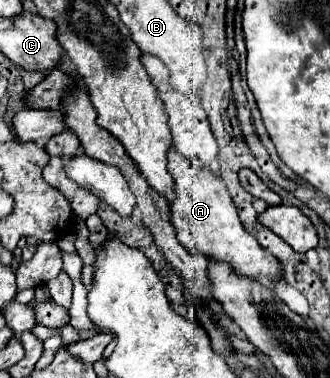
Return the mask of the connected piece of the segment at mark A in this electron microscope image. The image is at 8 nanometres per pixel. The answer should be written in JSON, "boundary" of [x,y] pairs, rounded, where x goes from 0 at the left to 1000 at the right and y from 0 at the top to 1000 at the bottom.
{"boundary":[[[518,386],[506,402],[506,450],[524,466],[530,534],[518,534],[518,593],[536,614],[536,635],[555,651],[585,651],[609,672],[645,688],[676,688],[712,709],[712,720],[742,730],[821,730],[852,741],[845,693],[785,656],[785,640],[736,603],[718,550],[688,513],[676,476],[633,439],[585,439],[561,413],[530,402]]]}

